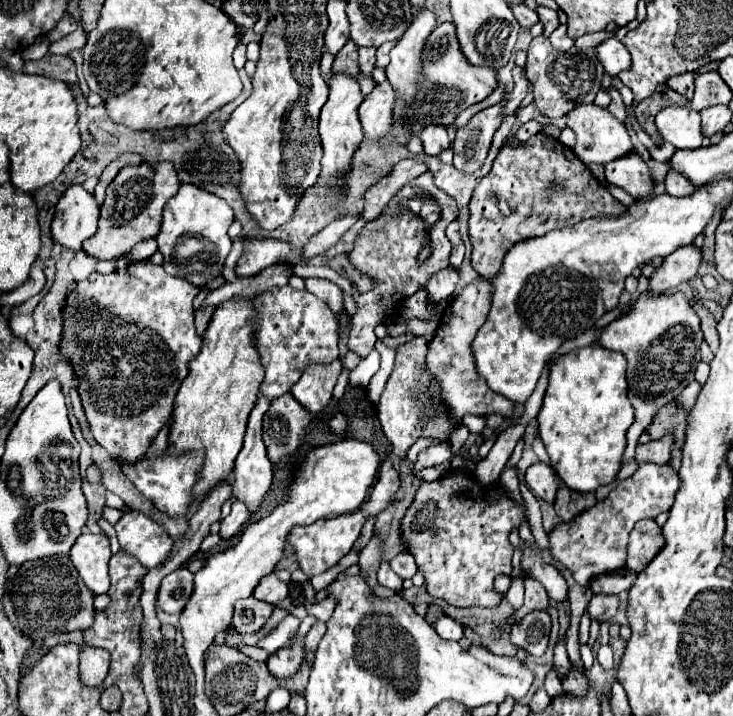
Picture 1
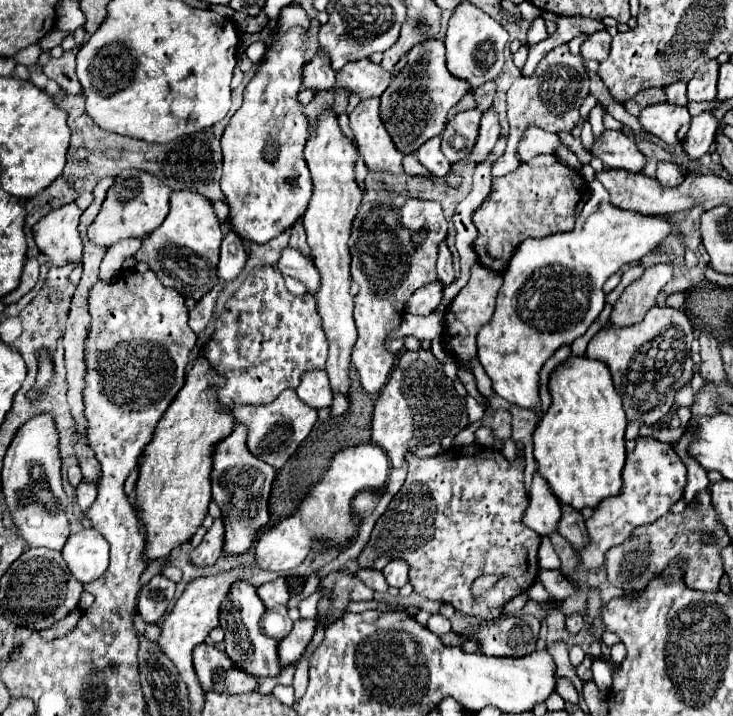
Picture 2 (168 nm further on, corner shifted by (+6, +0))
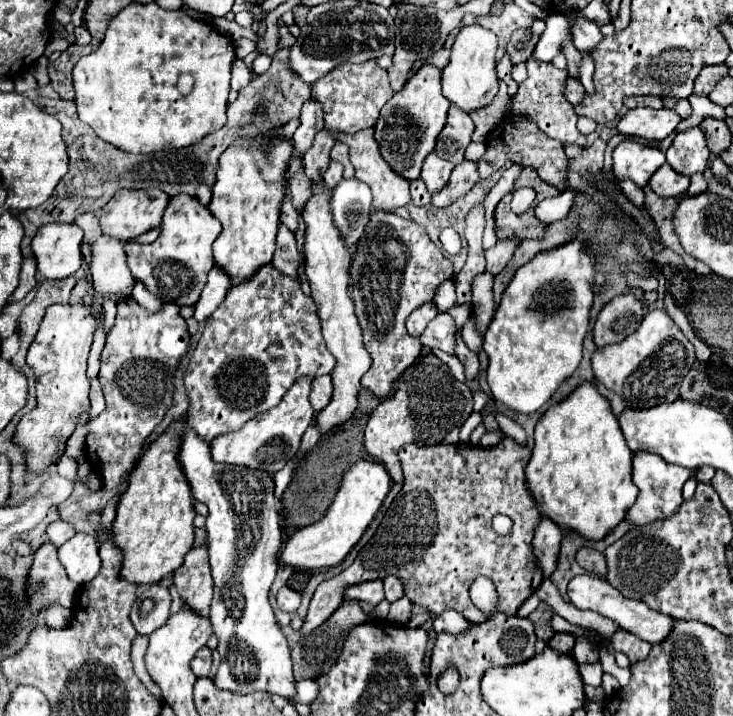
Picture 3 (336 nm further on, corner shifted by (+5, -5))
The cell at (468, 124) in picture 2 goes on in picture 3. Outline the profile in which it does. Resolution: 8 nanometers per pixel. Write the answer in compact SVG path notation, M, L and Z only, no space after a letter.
M450 105L448 119L436 139L434 153L446 161L452 161L454 165L462 163L464 151L472 137L472 131L474 131L474 123L472 123L470 115L466 115L464 111L458 111L458 107Z

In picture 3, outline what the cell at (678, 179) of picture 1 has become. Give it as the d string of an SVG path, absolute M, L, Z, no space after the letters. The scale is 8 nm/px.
M664 163L652 177L650 177L650 189L656 193L656 195L660 195L660 197L664 197L664 199L668 199L668 197L674 197L674 199L678 199L680 195L684 195L686 191L688 191L688 187L690 187L690 177L682 177L682 175L678 175L668 163Z

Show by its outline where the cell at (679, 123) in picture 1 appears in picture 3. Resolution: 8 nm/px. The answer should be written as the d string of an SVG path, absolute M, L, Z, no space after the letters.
M630 109L618 123L618 129L626 135L638 135L646 139L666 139L676 125L680 123L680 115L670 109Z

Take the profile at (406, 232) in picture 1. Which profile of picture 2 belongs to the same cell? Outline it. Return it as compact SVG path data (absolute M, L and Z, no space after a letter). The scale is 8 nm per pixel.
M393 194L385 202L363 202L351 226L351 278L359 284L355 300L357 342L351 360L359 370L361 386L371 394L379 394L395 364L395 354L383 348L391 330L403 318L403 308L409 296L433 280L437 280L437 246L447 236L447 220L441 202L421 200Z

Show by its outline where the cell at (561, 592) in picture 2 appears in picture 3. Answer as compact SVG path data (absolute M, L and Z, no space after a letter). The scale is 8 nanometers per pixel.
M576 575L574 579L570 579L568 583L568 599L574 607L578 609L588 609L594 613L600 613L612 621L618 623L620 629L640 637L642 641L648 641L650 645L662 643L674 629L676 619L662 615L654 609L650 609L646 603L642 601L634 601L634 599L626 599L618 589L614 589L606 579L602 577L594 577L594 575Z

